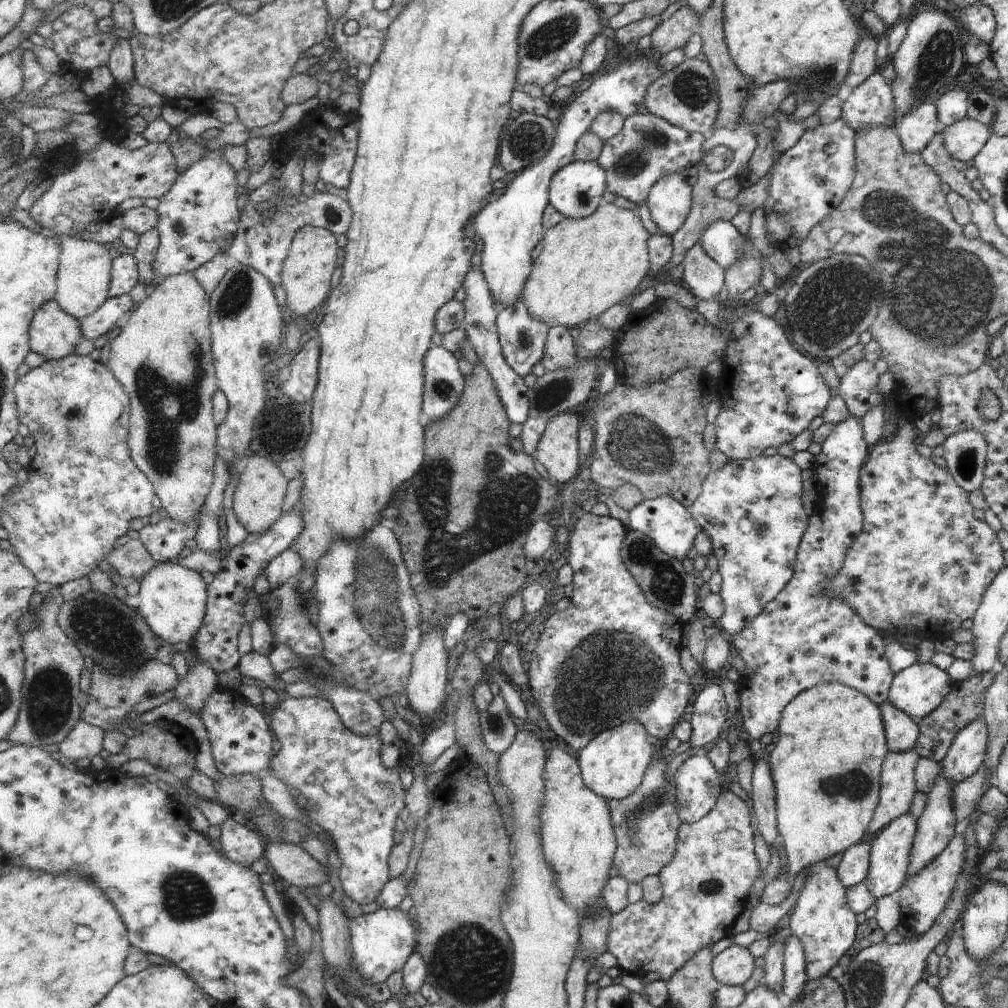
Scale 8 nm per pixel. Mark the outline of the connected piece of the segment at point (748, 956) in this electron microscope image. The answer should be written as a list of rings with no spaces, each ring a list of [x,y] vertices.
[[[732,944],[713,957],[712,974],[723,986],[743,986],[755,972],[755,956],[748,948]]]

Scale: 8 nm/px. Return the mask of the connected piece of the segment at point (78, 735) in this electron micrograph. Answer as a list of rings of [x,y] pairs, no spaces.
[[[82,719],[70,738],[59,744],[59,751],[74,763],[82,758],[96,758],[105,749],[107,736],[103,728]]]

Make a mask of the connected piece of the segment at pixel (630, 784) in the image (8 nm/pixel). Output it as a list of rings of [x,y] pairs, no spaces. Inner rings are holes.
[[[629,722],[607,730],[578,753],[584,780],[596,794],[609,801],[632,796],[644,786],[648,770],[652,768],[652,762],[655,760],[654,741],[642,722]]]

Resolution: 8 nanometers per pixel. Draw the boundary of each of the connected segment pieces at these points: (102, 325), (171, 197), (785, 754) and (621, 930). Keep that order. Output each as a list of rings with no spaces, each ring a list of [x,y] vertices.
[[[125,294],[119,297],[110,297],[98,312],[82,320],[84,337],[88,340],[96,341],[102,337],[110,336],[111,330],[114,330],[118,320],[134,309],[134,298],[132,294]]]
[[[212,153],[182,173],[172,192],[162,198],[157,208],[161,243],[154,268],[160,276],[195,273],[220,254],[229,252],[242,222],[238,186],[236,167],[218,153]]]
[[[835,682],[819,684],[801,692],[796,698],[793,698],[792,702],[789,702],[782,711],[776,733],[770,740],[773,743],[773,749],[769,752],[768,758],[775,786],[777,829],[780,836],[784,838],[784,849],[789,866],[788,872],[784,875],[788,878],[788,882],[793,884],[796,874],[802,869],[810,867],[813,864],[818,864],[818,862],[826,861],[835,854],[842,854],[842,852],[846,852],[851,846],[868,838],[868,826],[870,826],[870,822],[874,818],[874,812],[876,812],[876,806],[880,802],[881,766],[884,762],[884,757],[889,752],[887,736],[884,721],[882,720],[881,706],[872,702],[871,698],[868,698],[866,694],[862,694],[859,690],[854,690],[852,687]]]
[[[725,790],[723,793],[720,793],[719,802],[715,808],[699,821],[683,823],[679,835],[680,838],[676,858],[670,862],[661,874],[665,886],[664,900],[660,902],[660,904],[650,904],[650,902],[646,900],[642,900],[636,904],[630,903],[630,906],[628,906],[624,912],[618,914],[614,913],[614,916],[612,916],[611,941],[610,944],[608,944],[608,950],[618,957],[621,964],[620,968],[624,973],[631,973],[643,977],[647,972],[657,972],[664,981],[668,982],[672,980],[672,976],[679,973],[680,970],[688,964],[688,961],[692,960],[692,956],[694,956],[700,948],[704,948],[706,944],[712,946],[718,942],[718,940],[726,938],[726,935],[722,936],[722,930],[726,931],[726,928],[733,927],[732,924],[734,924],[734,920],[738,918],[738,914],[742,912],[742,908],[744,908],[744,904],[746,904],[746,898],[748,898],[748,894],[750,894],[750,888],[752,888],[754,880],[760,876],[760,864],[754,853],[754,830],[752,829],[750,806],[748,806],[746,801],[734,794],[734,792]]]

